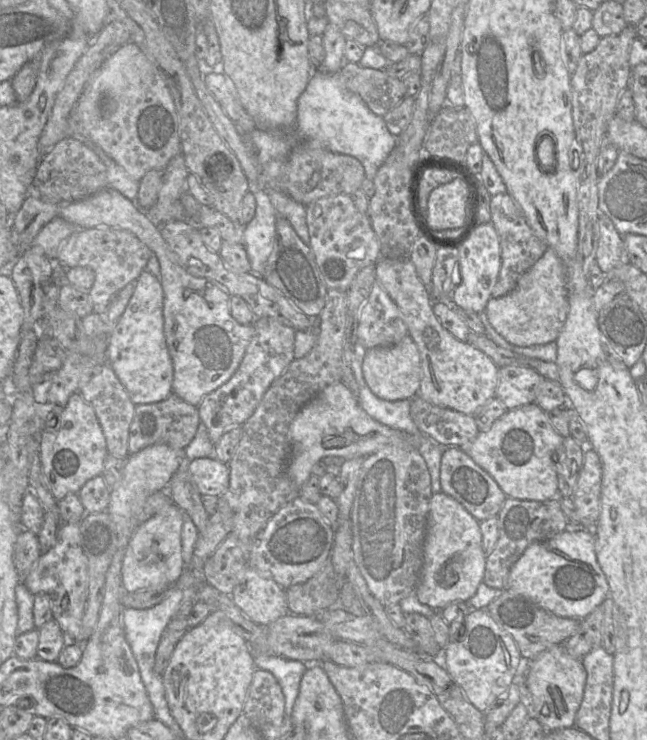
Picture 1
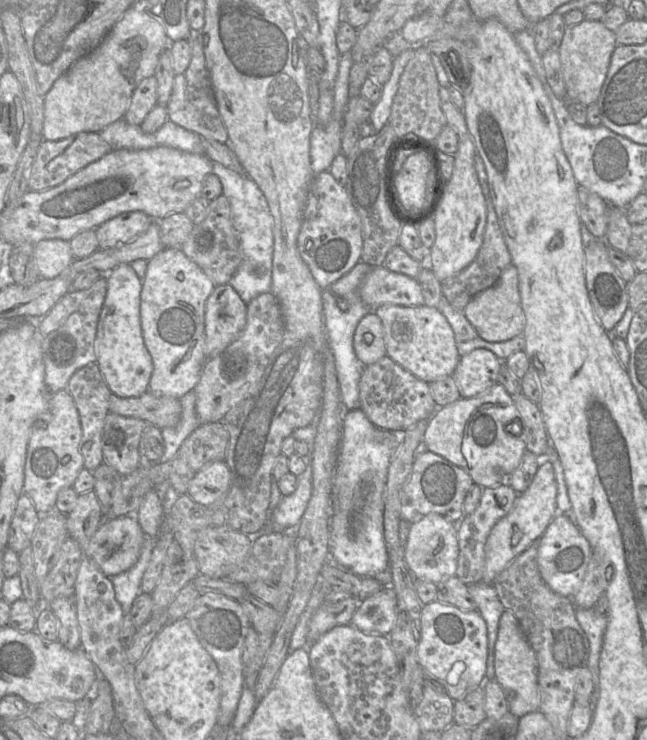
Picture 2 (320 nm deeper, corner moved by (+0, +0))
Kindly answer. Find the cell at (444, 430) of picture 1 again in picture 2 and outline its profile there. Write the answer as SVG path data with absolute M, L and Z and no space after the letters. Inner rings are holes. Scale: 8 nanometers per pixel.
M385 356L365 366L359 385L360 409L375 426L389 431L405 430L421 420L428 420L437 410L428 384L416 378Z

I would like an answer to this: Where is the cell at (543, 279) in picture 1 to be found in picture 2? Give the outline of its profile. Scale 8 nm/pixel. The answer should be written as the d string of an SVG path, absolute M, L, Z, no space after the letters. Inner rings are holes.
M513 264L506 267L492 287L470 300L463 313L484 341L504 342L522 335L526 319L521 306L516 267Z

